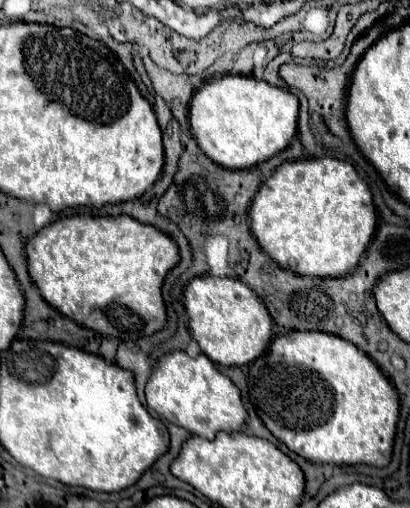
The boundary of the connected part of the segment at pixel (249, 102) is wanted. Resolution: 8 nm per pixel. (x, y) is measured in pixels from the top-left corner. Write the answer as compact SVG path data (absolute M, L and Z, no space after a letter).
M221 76L205 82L191 100L189 126L197 146L215 164L231 170L251 168L281 152L297 130L299 102L283 88L251 76Z

